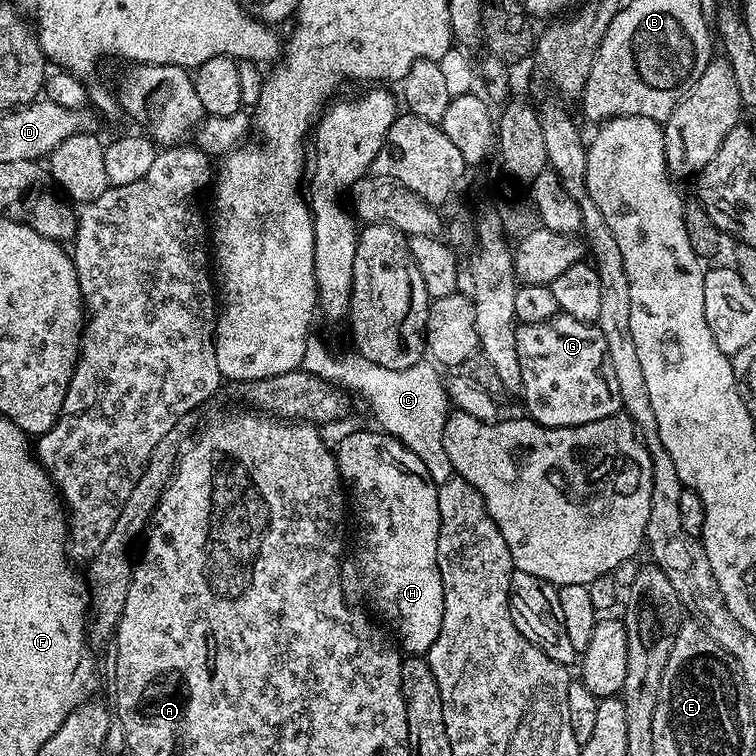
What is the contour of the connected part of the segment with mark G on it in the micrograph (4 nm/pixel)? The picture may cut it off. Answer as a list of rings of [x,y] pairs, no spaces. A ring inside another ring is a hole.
[[[558,314],[546,322],[517,324],[518,363],[522,366],[522,399],[528,407],[527,415],[547,428],[586,426],[586,422],[598,422],[598,418],[614,416],[621,411],[618,378],[614,378],[614,366],[610,366],[610,354],[606,350],[606,338],[595,324],[578,322],[578,318]]]

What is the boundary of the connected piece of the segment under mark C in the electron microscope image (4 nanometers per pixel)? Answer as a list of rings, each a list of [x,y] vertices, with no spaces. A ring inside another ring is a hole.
[[[312,334],[309,335],[306,350],[303,351],[301,369],[349,393],[360,392],[378,420],[377,425],[419,456],[433,484],[439,486],[453,479],[455,472],[452,456],[446,453],[444,444],[445,426],[452,406],[447,387],[442,376],[440,380],[435,363],[421,360],[405,370],[391,370],[370,362],[355,350],[337,355],[322,339]]]

